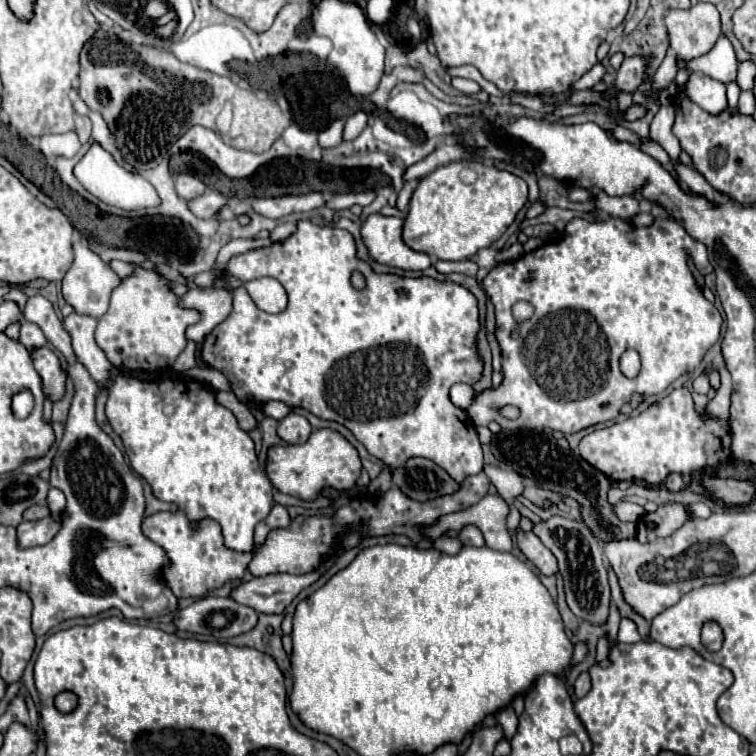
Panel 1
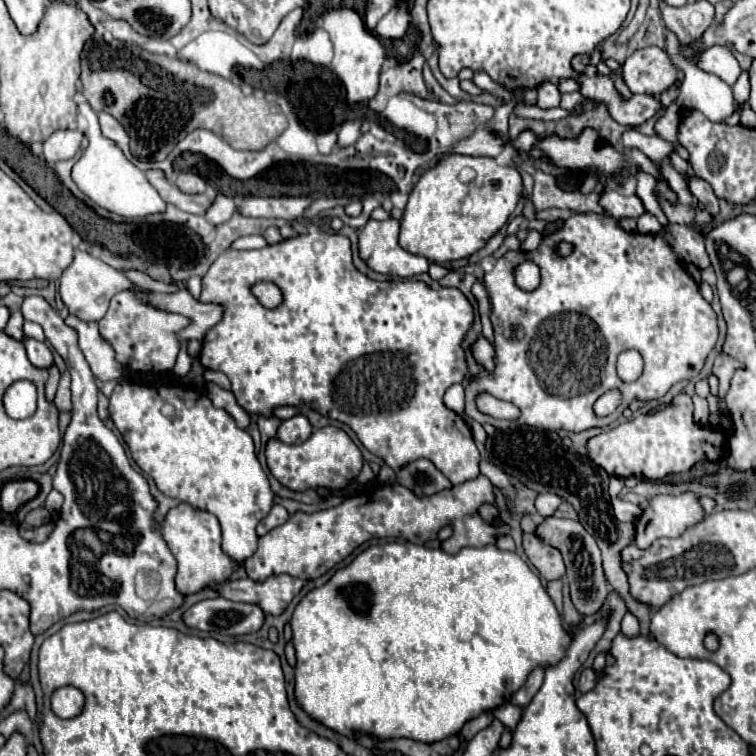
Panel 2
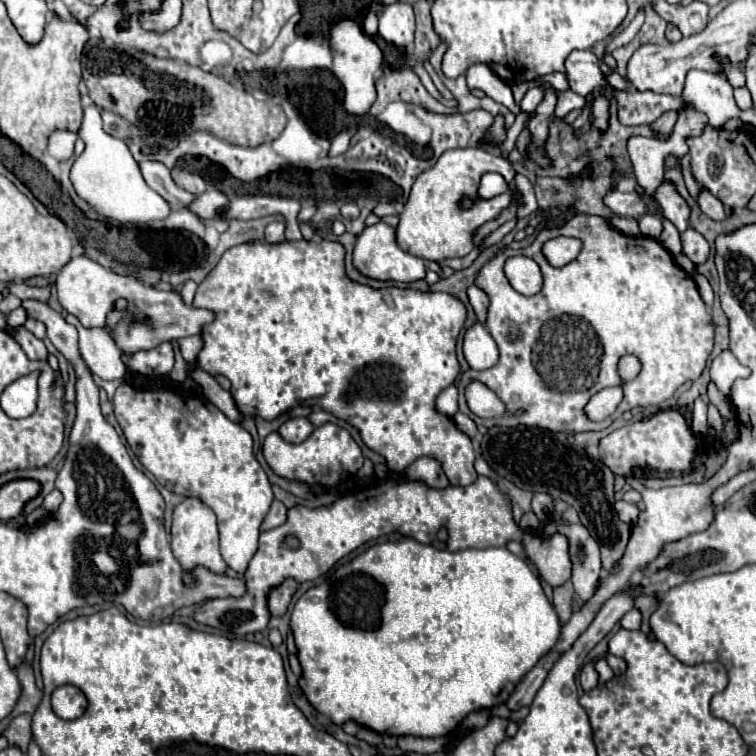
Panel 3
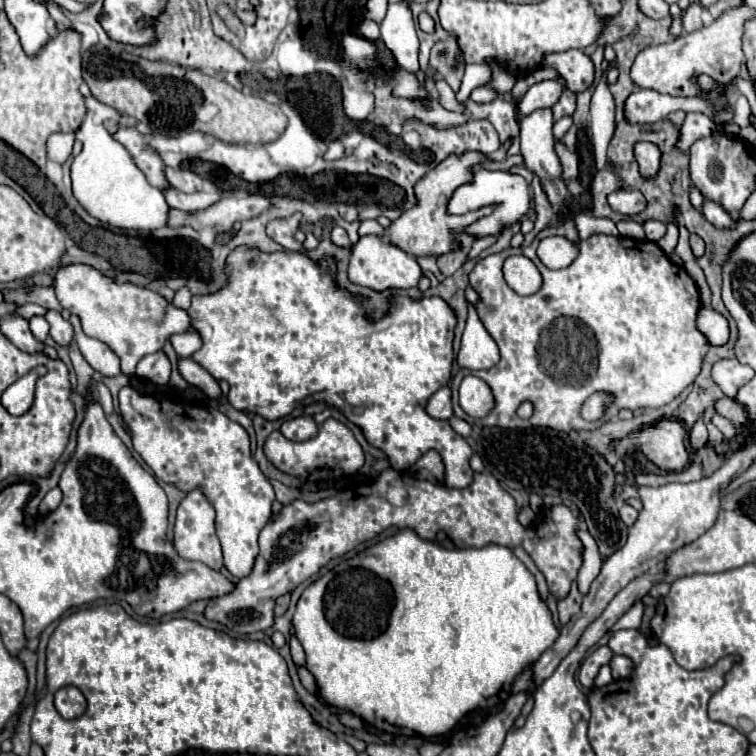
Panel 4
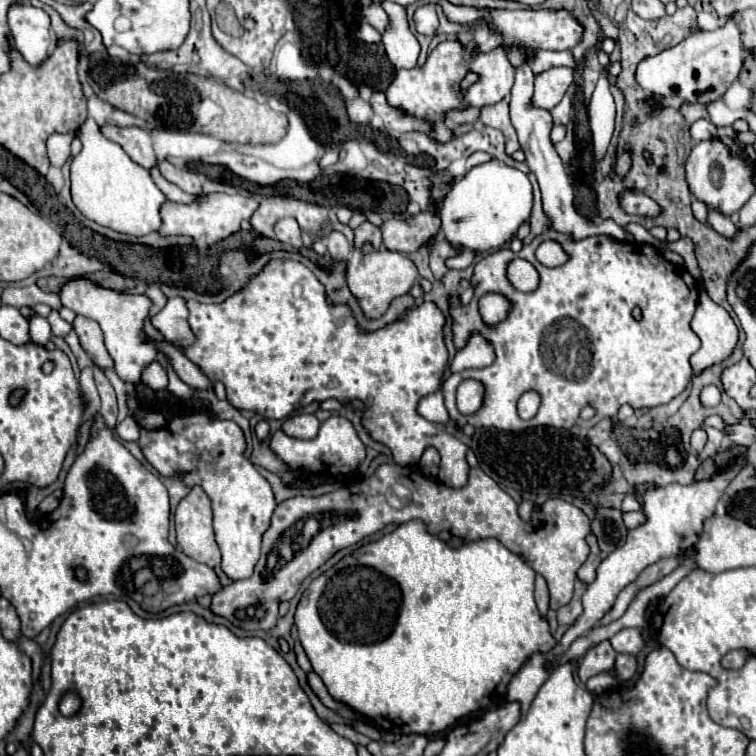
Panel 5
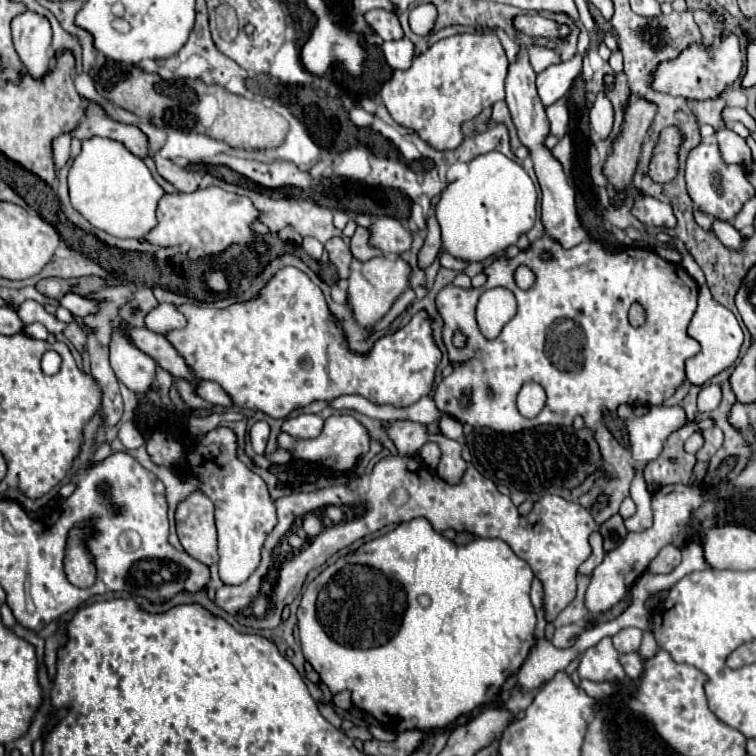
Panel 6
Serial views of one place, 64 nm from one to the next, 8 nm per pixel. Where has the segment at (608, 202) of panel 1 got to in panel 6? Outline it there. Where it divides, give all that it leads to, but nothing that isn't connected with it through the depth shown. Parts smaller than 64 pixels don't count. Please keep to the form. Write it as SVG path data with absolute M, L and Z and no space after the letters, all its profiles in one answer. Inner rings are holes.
M644 196L642 200L636 200L632 214L644 226L658 226L658 228L674 228L676 226L676 216L672 212L672 206L660 202L652 196Z

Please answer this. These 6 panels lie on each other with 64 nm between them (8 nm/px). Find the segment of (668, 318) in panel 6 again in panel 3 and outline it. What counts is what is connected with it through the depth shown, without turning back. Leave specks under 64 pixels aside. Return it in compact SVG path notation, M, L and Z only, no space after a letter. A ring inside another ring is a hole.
M576 214L572 216L564 226L560 228L544 228L538 232L536 240L524 248L524 250L512 250L506 248L492 260L488 260L476 274L474 284L488 294L488 314L486 314L486 328L490 330L494 342L498 342L500 360L494 368L484 372L462 372L456 380L458 388L458 410L466 416L470 416L476 424L486 426L538 426L552 432L584 432L584 430L604 430L608 428L616 418L622 416L622 412L632 410L636 406L660 406L664 400L672 398L674 392L690 380L696 380L706 360L712 352L714 344L714 326L712 316L702 302L696 282L690 274L686 274L670 256L666 248L660 246L658 240L646 238L646 236L624 236L610 228L610 222L598 216L584 216ZM556 236L572 236L582 240L582 252L576 260L562 268L552 268L544 256L542 256L542 244ZM524 254L532 258L544 276L544 286L534 296L522 296L518 294L504 276L504 262L508 256ZM626 354L634 354L642 362L642 370L634 380L628 380L628 384L622 382L618 374L618 360ZM470 380L484 382L496 396L506 404L508 414L500 420L480 420L476 418L466 402L464 402L464 388ZM608 386L622 386L624 398L614 414L610 414L604 422L590 422L584 414L584 404ZM514 406L522 408L522 416L514 416Z

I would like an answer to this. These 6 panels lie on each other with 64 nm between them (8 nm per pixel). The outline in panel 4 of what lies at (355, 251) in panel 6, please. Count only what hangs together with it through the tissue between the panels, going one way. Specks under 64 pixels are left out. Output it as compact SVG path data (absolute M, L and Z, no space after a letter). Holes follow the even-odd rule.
M364 220L364 222L360 224L360 228L358 228L358 234L360 234L360 236L374 234L374 236L378 236L378 238L382 238L382 240L384 240L386 230L384 230L376 220Z

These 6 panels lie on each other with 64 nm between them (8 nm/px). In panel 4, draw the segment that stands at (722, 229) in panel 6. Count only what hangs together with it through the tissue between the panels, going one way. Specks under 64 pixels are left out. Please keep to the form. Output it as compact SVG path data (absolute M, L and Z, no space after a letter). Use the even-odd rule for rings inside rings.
M706 200L702 206L702 214L706 216L708 222L712 222L716 228L730 228L732 226L732 218L728 216L728 212L724 208L720 208L720 204Z

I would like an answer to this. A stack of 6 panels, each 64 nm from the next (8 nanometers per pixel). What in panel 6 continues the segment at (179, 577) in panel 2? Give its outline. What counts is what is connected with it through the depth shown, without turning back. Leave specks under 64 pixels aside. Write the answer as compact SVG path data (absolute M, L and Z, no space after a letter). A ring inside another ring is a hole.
M194 492L176 510L176 532L184 550L198 562L218 562L214 504L202 492Z

